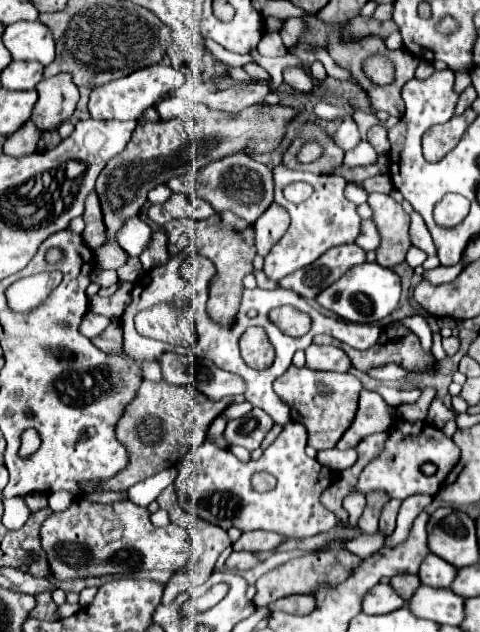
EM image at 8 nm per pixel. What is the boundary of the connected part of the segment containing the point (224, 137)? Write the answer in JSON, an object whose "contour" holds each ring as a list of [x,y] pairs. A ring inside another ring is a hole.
{"contour":[[[254,104],[244,108],[244,112],[236,114],[202,106],[196,110],[194,116],[174,118],[168,122],[136,122],[136,130],[132,132],[132,138],[124,152],[120,152],[120,156],[116,156],[116,160],[112,160],[112,164],[108,164],[108,168],[104,168],[104,172],[100,172],[96,180],[96,194],[100,198],[104,222],[112,242],[94,252],[94,266],[118,270],[128,260],[128,254],[116,244],[114,236],[124,224],[124,220],[138,214],[138,210],[146,202],[146,194],[152,188],[156,188],[158,184],[166,184],[172,176],[192,174],[208,166],[212,160],[220,160],[224,156],[232,156],[244,150],[248,150],[250,154],[272,152],[280,146],[286,128],[290,126],[290,122],[294,122],[294,118],[298,118],[298,110],[290,106],[280,106],[278,120],[278,116],[274,116],[274,112],[266,104]]]}

